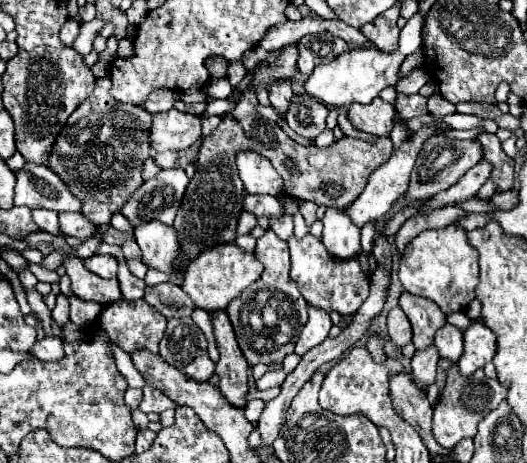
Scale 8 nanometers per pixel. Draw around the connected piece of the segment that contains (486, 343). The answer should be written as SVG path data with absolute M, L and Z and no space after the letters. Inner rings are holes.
M475 323L463 333L463 339L465 339L465 349L457 365L463 375L471 375L475 369L481 369L485 363L493 359L495 333L489 331L485 325Z

